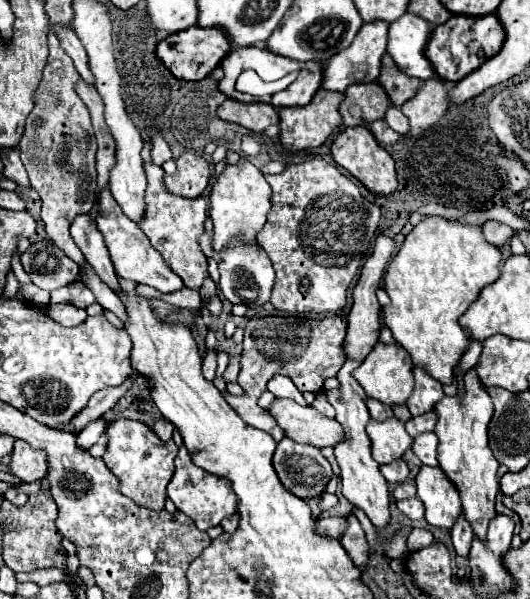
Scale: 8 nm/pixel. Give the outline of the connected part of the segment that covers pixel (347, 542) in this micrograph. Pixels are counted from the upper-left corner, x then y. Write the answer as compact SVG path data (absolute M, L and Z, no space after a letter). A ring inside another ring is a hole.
M349 513L345 519L347 519L347 529L339 541L343 543L343 549L351 557L353 565L363 573L365 565L367 565L367 553L369 553L369 545L365 541L365 531L361 529L361 525L353 513Z

